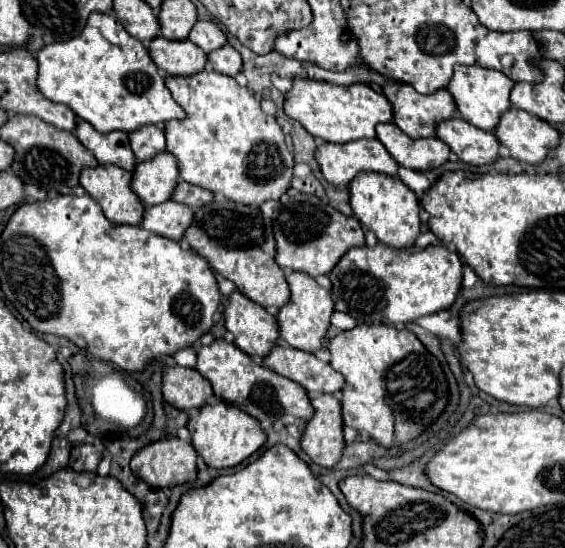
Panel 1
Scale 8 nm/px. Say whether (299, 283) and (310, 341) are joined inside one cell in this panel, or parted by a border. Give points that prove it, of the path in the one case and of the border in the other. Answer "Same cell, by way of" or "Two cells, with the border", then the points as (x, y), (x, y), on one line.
Same cell, by way of (311, 290), (312, 311), (318, 332)

